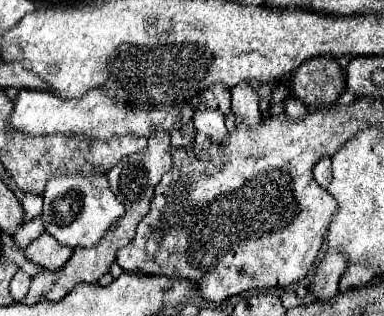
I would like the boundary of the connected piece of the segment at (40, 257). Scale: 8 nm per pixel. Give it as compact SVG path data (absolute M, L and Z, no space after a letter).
M43 232L37 240L33 240L29 246L27 246L27 258L43 268L49 268L49 270L59 270L65 266L65 262L71 258L73 254L73 248L69 246L61 246L51 234Z

